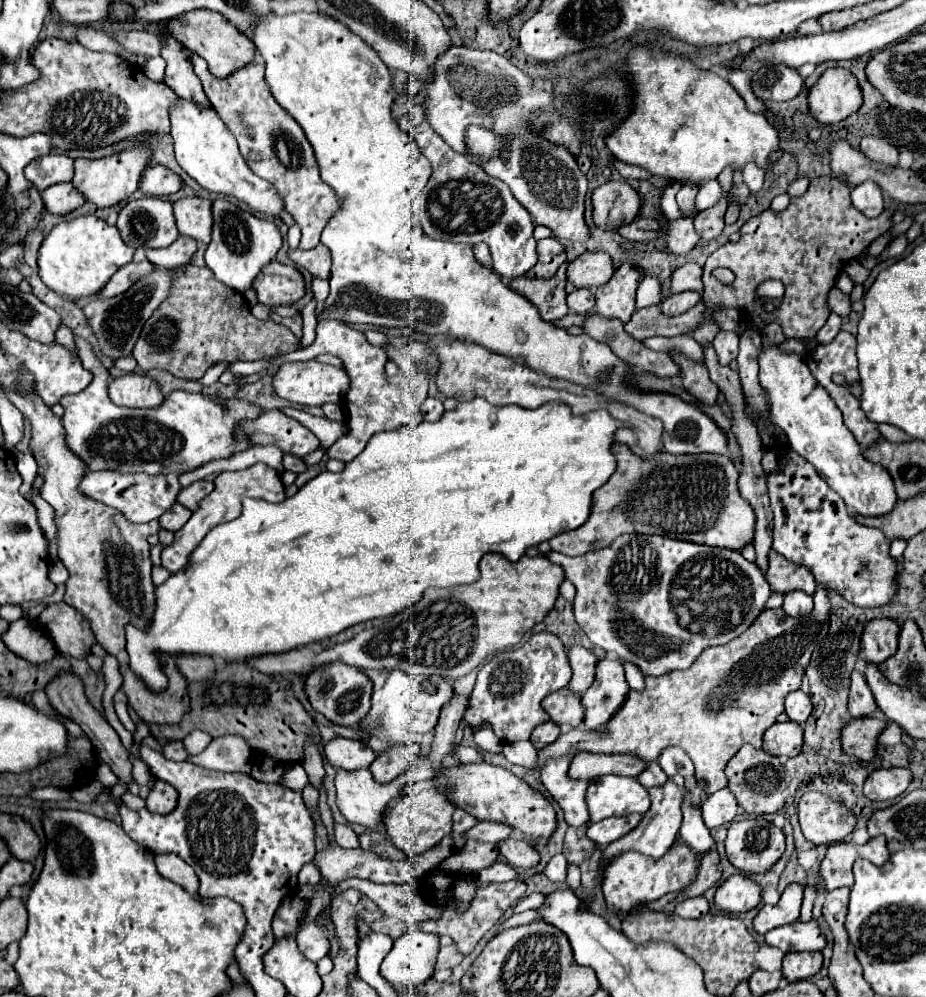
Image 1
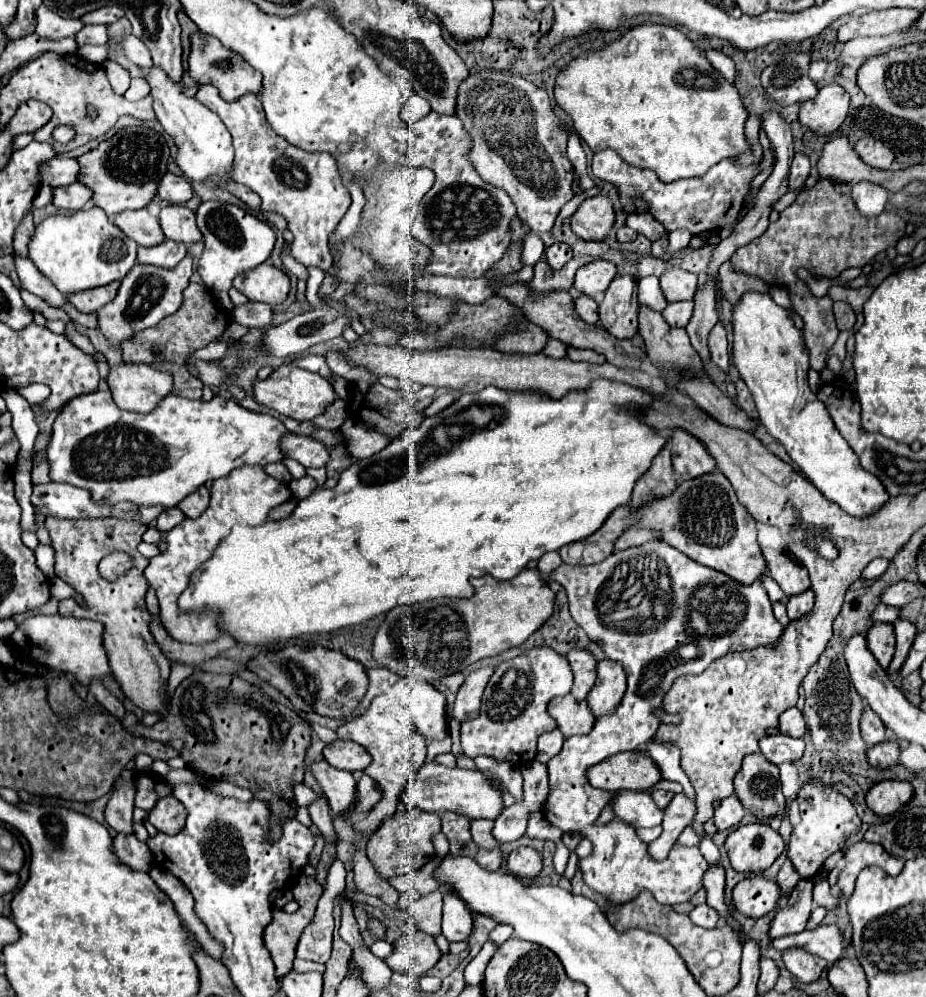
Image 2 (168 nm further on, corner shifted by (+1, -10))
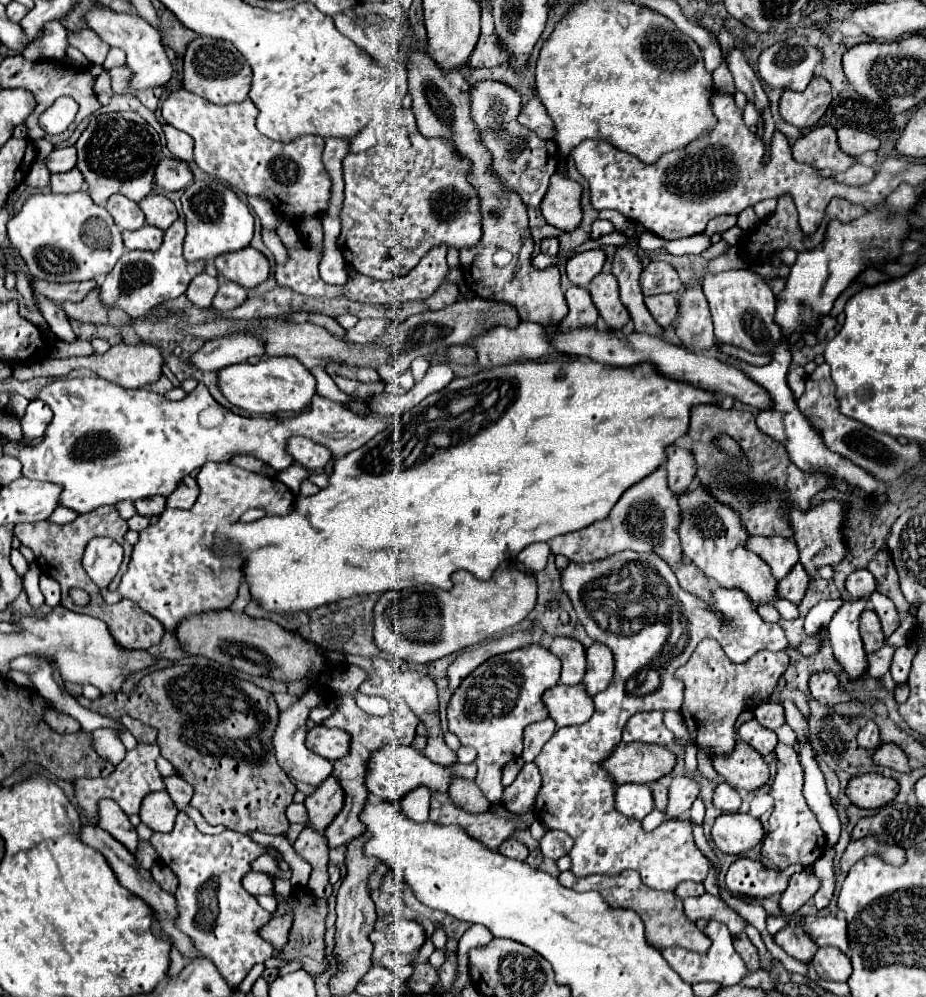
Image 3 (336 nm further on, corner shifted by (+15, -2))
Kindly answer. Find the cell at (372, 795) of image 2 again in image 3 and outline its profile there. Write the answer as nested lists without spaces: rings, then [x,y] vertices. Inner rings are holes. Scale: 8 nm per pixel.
[[[327,777],[321,787],[315,789],[305,799],[305,809],[307,809],[307,827],[313,827],[315,831],[323,831],[331,821],[333,815],[341,809],[343,803],[343,791],[337,779]]]

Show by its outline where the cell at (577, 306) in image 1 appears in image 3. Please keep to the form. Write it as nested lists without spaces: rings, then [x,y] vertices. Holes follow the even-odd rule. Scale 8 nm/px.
[[[569,287],[565,291],[565,299],[569,305],[569,313],[565,319],[559,323],[561,329],[571,329],[571,327],[589,327],[595,325],[599,319],[597,307],[591,301],[591,295],[583,287]]]

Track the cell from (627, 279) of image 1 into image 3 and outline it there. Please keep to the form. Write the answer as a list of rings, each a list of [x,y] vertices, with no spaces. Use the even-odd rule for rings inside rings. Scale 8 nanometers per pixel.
[[[599,273],[589,283],[589,293],[593,297],[595,307],[599,309],[599,315],[607,323],[609,329],[621,329],[631,321],[629,311],[619,301],[619,287],[617,279],[611,273]]]

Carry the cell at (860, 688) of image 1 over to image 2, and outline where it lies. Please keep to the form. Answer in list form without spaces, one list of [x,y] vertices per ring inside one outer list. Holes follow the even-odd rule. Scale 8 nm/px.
[[[865,707],[863,709],[863,715],[861,715],[861,737],[863,737],[863,741],[869,747],[873,743],[885,741],[885,727],[883,727],[881,719],[869,707]]]

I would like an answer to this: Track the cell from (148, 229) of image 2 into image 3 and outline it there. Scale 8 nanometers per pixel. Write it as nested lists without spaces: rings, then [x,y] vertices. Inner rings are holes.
[[[111,195],[107,201],[107,211],[115,219],[115,225],[125,231],[125,229],[139,229],[145,225],[145,215],[139,209],[139,205],[125,195]]]

